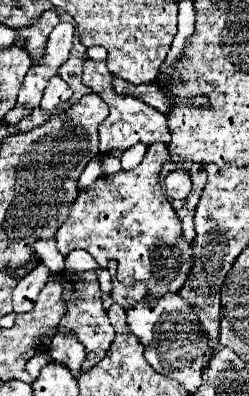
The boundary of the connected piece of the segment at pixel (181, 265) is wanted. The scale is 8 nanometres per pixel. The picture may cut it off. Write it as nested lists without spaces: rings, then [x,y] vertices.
[[[153,144],[135,170],[101,176],[91,186],[79,190],[65,224],[55,234],[61,256],[83,248],[101,268],[107,268],[107,262],[115,258],[119,262],[117,280],[121,284],[147,284],[151,300],[157,300],[167,292],[179,294],[193,268],[193,248],[191,242],[183,238],[181,220],[171,202],[163,196],[159,184],[167,160],[167,146]]]

